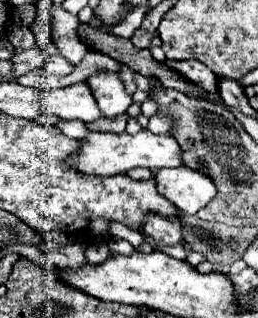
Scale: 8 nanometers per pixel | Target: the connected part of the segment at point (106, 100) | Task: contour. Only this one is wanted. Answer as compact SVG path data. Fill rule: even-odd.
M95 74L87 82L89 82L89 86L95 94L95 100L99 102L99 108L103 110L105 118L127 112L127 108L133 102L131 96L125 92L123 82L117 74Z

